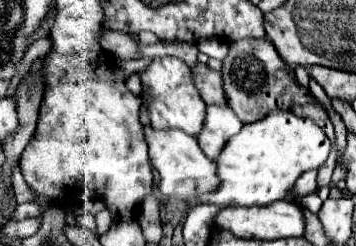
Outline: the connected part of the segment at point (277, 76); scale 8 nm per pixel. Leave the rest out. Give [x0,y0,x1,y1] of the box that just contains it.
[223,38,309,124]

